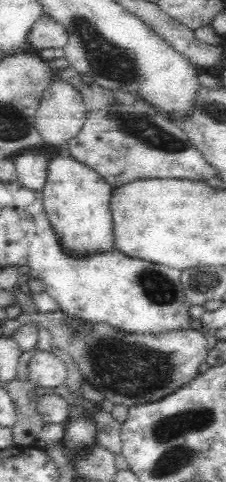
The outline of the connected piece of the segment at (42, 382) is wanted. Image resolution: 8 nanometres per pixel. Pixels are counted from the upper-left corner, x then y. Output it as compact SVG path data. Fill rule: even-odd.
M36 350L32 352L27 365L28 380L42 388L56 388L65 383L68 369L59 352Z

